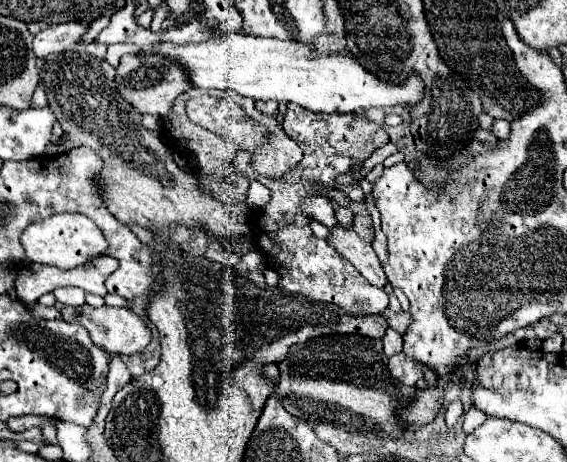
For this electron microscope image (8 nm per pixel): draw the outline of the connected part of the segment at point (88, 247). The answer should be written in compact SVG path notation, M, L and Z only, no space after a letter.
M54 214L42 222L34 222L22 232L20 240L22 240L28 262L48 264L60 270L68 270L68 268L86 264L88 260L104 254L106 250L106 240L100 228L82 214Z

